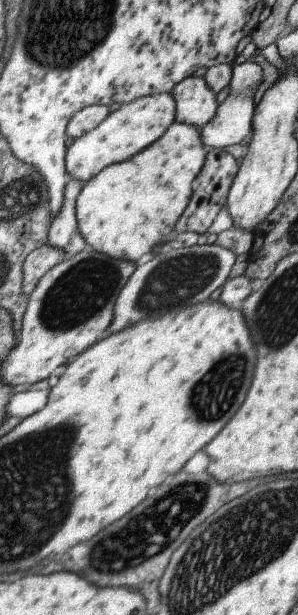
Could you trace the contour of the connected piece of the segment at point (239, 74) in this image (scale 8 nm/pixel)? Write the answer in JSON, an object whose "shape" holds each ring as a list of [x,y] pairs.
{"shape":[[[254,62],[234,64],[232,66],[230,94],[228,98],[218,106],[215,118],[201,128],[201,142],[210,150],[212,148],[223,149],[227,146],[239,144],[244,138],[253,134],[253,117],[255,116],[254,94],[263,82],[263,71]]]}

